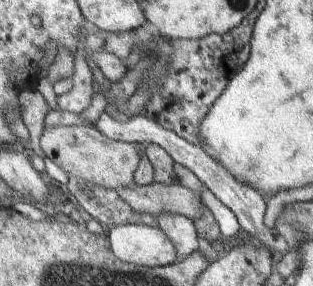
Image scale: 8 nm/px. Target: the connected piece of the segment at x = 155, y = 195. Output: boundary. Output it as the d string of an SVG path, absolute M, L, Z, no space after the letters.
M179 182L175 184L136 185L134 183L113 191L113 196L120 197L132 211L155 214L178 212L189 218L200 218L207 209L200 192L192 191Z

